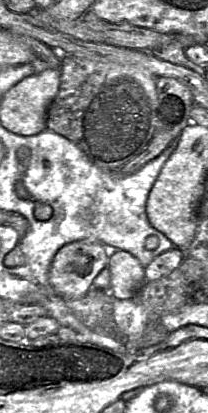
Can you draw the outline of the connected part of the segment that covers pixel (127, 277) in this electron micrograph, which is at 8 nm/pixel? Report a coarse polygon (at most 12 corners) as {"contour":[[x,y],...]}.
{"contour":[[126,251],[112,253],[108,292],[135,298],[145,267]]}

